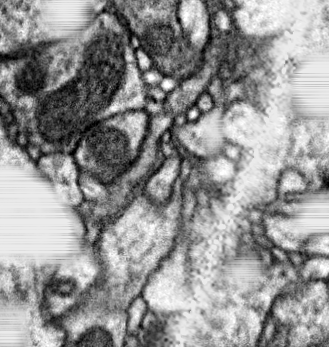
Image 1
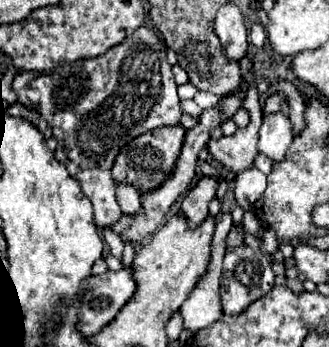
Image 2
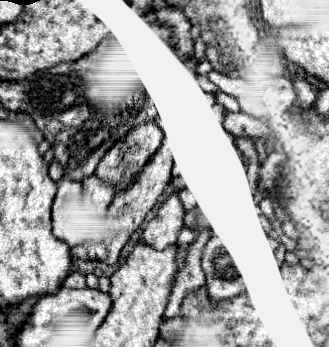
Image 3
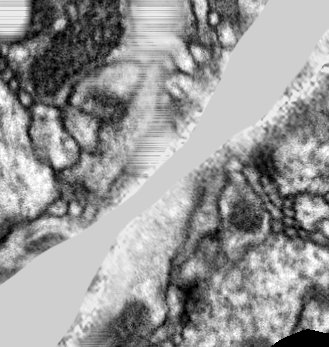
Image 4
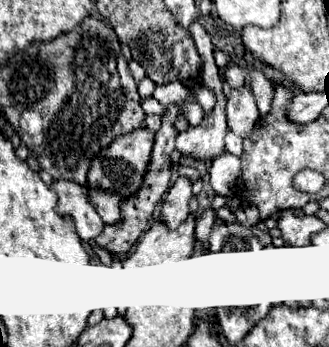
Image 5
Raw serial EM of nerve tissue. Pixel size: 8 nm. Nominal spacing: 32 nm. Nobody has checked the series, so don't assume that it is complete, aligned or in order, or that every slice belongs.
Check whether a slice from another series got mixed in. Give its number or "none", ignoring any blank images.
none

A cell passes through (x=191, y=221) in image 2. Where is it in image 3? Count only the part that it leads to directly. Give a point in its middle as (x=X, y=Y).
(x=162, y=233)

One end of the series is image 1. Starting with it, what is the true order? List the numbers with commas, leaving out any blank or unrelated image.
1, 2, 5, 4, 3

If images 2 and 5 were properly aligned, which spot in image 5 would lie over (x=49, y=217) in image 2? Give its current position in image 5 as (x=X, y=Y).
(x=32, y=230)

